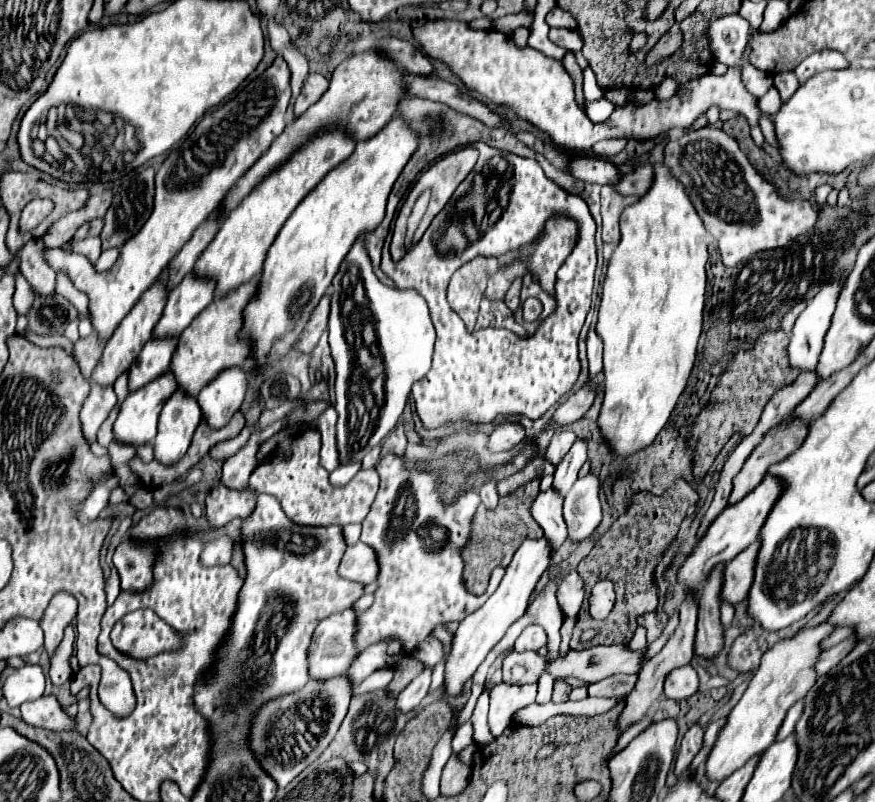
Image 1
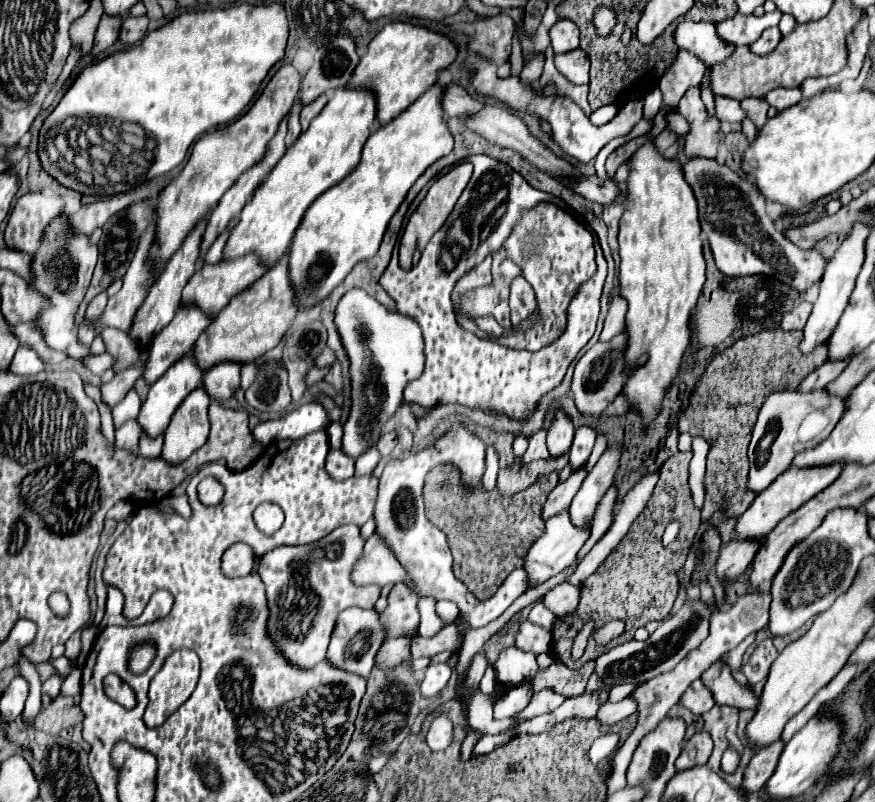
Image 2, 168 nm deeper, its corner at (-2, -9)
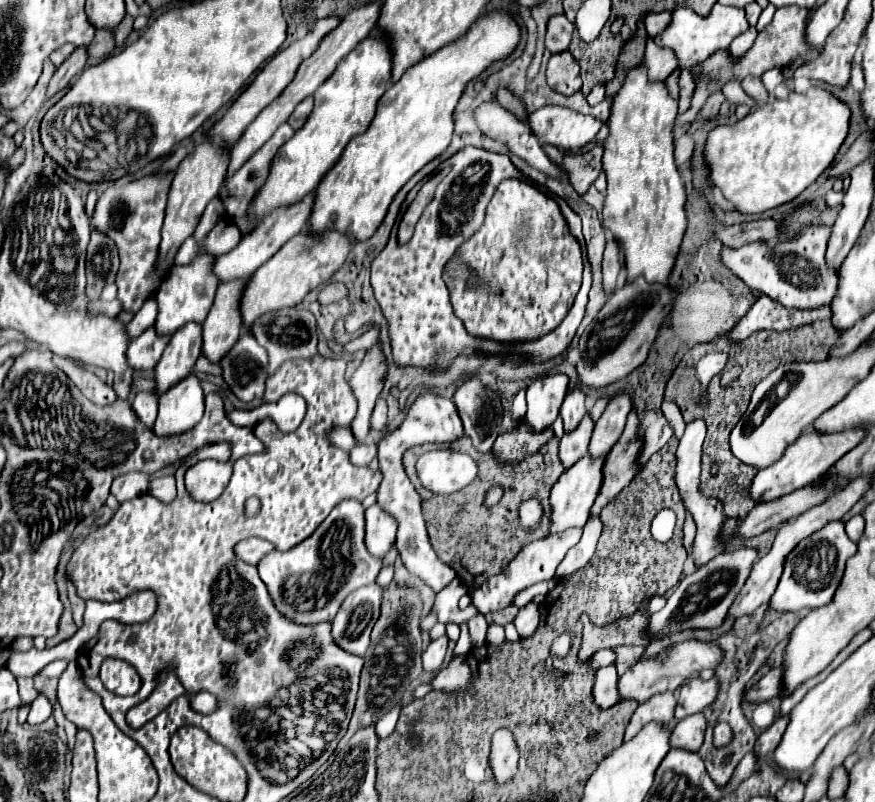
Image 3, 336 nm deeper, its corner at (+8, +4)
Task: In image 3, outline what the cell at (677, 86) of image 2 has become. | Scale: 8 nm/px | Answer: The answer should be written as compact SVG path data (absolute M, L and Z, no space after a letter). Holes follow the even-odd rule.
M716 3L708 17L700 17L688 7L676 7L672 11L670 25L662 33L658 33L654 41L662 47L674 49L682 65L696 65L706 61L706 57L714 55L716 51L726 51L728 45L734 41L734 37L738 37L746 29L748 29L748 21L746 21L744 9L738 9L738 7L724 7Z

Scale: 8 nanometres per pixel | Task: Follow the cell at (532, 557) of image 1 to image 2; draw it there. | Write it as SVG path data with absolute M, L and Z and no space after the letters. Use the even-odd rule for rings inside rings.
M564 510L564 514L550 518L546 522L546 532L542 534L542 538L538 538L530 546L530 550L524 558L524 572L528 574L528 590L546 582L554 574L560 574L562 570L566 570L576 560L576 554L584 546L584 542L588 540L588 534L590 534L588 530L580 530L580 528L572 526L572 522L568 518L568 510Z

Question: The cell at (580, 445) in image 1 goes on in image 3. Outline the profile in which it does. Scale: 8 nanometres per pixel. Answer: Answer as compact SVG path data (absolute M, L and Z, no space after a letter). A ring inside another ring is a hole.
M570 387L566 391L564 403L560 407L560 417L564 419L564 431L570 433L586 415L586 407L584 407L584 399L586 395L582 393L580 387Z

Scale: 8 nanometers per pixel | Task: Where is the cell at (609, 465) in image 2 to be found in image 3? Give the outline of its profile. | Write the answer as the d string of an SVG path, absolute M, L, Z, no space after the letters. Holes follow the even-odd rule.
M618 393L610 399L606 411L596 421L596 427L592 433L592 441L588 447L588 453L592 457L602 457L610 453L610 449L622 435L630 409L632 409L632 399L628 393Z

